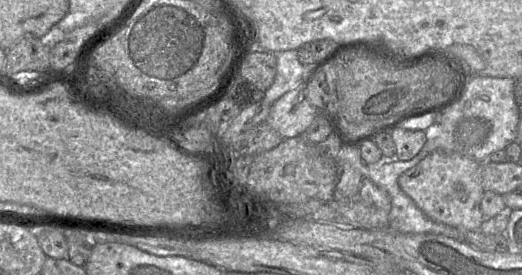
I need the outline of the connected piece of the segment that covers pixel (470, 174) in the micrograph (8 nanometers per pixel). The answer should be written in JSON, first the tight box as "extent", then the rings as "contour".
{"extent":[399,151,484,231],"contour":[[[434,151],[417,165],[403,172],[399,186],[430,219],[467,231],[479,230],[483,215],[481,201],[484,194],[482,163],[459,153]]]}

